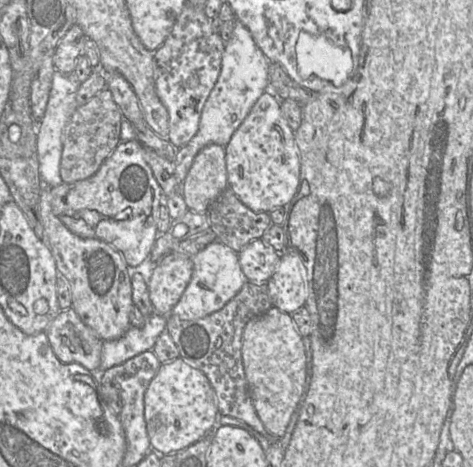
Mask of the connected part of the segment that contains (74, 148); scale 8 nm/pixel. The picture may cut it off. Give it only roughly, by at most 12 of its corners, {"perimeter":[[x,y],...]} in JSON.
{"perimeter":[[107,88],[63,132],[63,183],[85,180],[121,142],[123,115]]}

